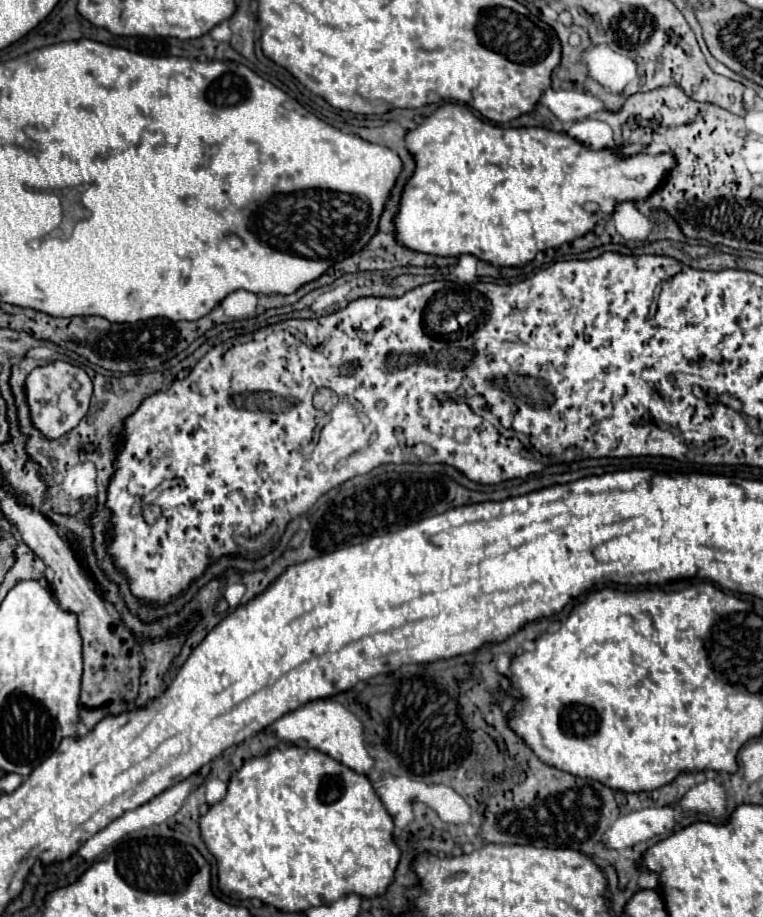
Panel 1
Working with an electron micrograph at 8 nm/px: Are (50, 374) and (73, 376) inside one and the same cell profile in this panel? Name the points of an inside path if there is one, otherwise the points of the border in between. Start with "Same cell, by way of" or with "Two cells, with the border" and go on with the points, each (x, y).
Same cell, by way of (62, 380)

